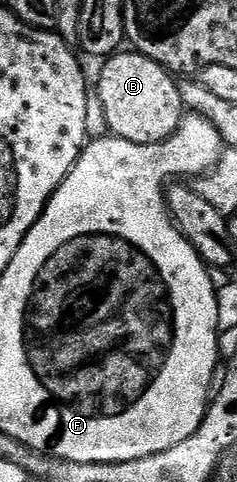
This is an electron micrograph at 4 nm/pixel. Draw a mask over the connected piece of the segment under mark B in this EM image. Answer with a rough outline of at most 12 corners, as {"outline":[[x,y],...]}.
{"outline":[[137,52],[101,63],[113,137],[167,142],[184,117],[175,75]]}

